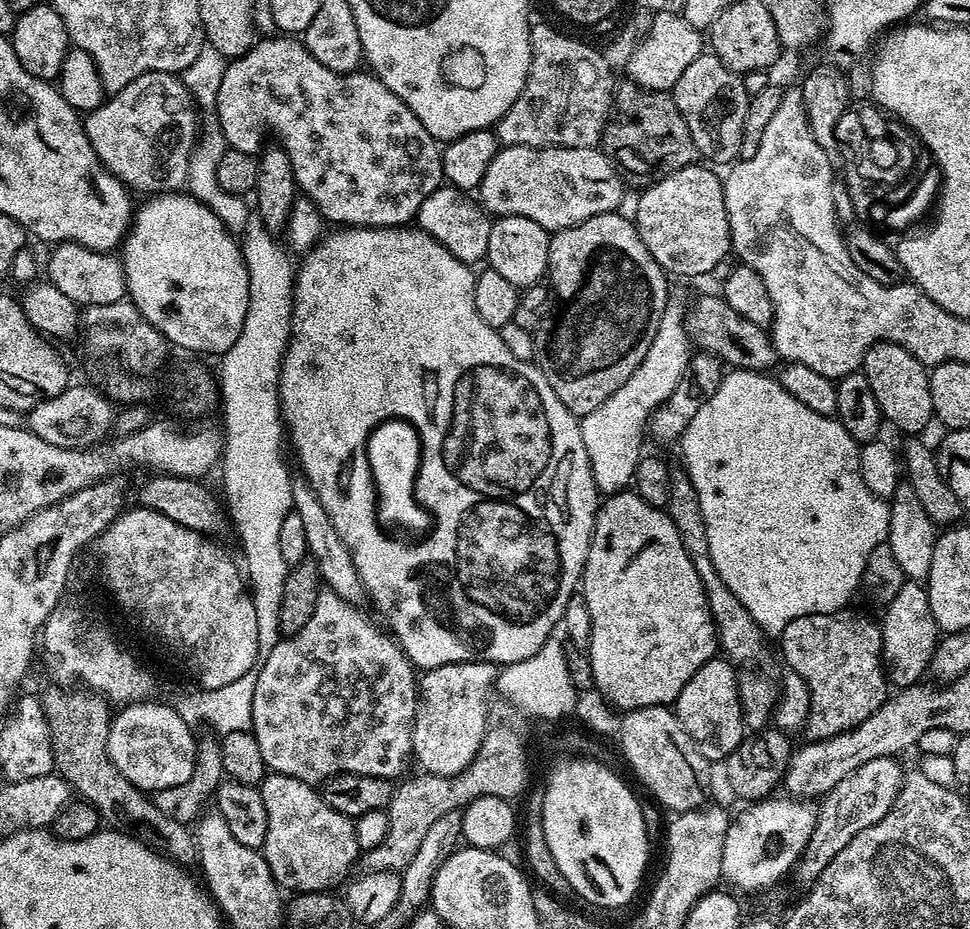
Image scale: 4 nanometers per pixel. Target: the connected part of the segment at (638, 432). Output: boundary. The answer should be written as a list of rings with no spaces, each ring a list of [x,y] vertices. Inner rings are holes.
[[[676,298],[669,299],[658,322],[656,337],[650,342],[650,350],[646,350],[646,358],[638,370],[634,370],[628,381],[618,386],[618,390],[614,390],[614,394],[610,394],[610,398],[598,406],[598,410],[590,410],[590,414],[579,417],[582,446],[586,446],[586,458],[590,462],[597,493],[625,491],[626,485],[636,473],[642,455],[640,443],[644,436],[646,440],[646,425],[653,412],[670,398],[674,386],[678,386],[687,372],[688,362],[693,355],[694,348],[688,338],[685,305],[680,305]]]

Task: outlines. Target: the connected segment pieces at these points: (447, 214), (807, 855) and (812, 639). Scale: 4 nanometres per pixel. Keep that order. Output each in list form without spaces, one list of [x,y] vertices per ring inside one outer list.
[[[441,186],[422,202],[415,218],[421,232],[430,234],[454,258],[458,258],[464,264],[476,266],[476,263],[483,261],[488,254],[490,246],[490,230],[492,229],[492,220],[489,213],[485,212],[483,207],[469,193],[460,191],[459,188],[451,186]]]
[[[883,756],[860,766],[854,774],[848,775],[825,795],[819,803],[814,832],[795,864],[800,871],[804,886],[816,883],[817,878],[830,866],[839,850],[846,847],[862,830],[876,825],[892,809],[893,802],[900,793],[906,776],[902,774],[900,763],[895,757]]]
[[[848,611],[794,618],[778,633],[780,652],[787,667],[800,675],[808,687],[806,733],[809,741],[826,740],[856,728],[890,696],[882,663],[880,624],[860,612]]]

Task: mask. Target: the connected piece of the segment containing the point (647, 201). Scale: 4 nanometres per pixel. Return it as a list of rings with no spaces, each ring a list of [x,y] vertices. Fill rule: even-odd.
[[[699,163],[691,164],[688,168],[662,178],[657,184],[648,185],[639,193],[640,201],[636,204],[634,223],[646,250],[650,250],[654,262],[658,262],[658,266],[673,277],[674,275],[707,277],[708,272],[718,262],[729,259],[732,252],[732,231],[721,177],[719,175],[716,177],[711,172],[713,171],[711,167],[708,167],[709,169],[700,167]]]

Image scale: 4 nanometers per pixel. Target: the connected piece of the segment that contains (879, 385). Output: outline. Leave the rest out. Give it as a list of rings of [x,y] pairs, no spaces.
[[[881,340],[878,344],[870,345],[864,352],[862,371],[866,382],[870,382],[870,390],[874,390],[874,398],[878,398],[881,417],[887,423],[889,420],[894,427],[901,428],[904,432],[912,432],[908,434],[920,434],[920,431],[928,423],[933,423],[930,382],[928,381],[929,369],[922,362],[918,362],[918,358],[914,358],[914,354],[910,354],[910,350],[906,350],[889,340]]]

